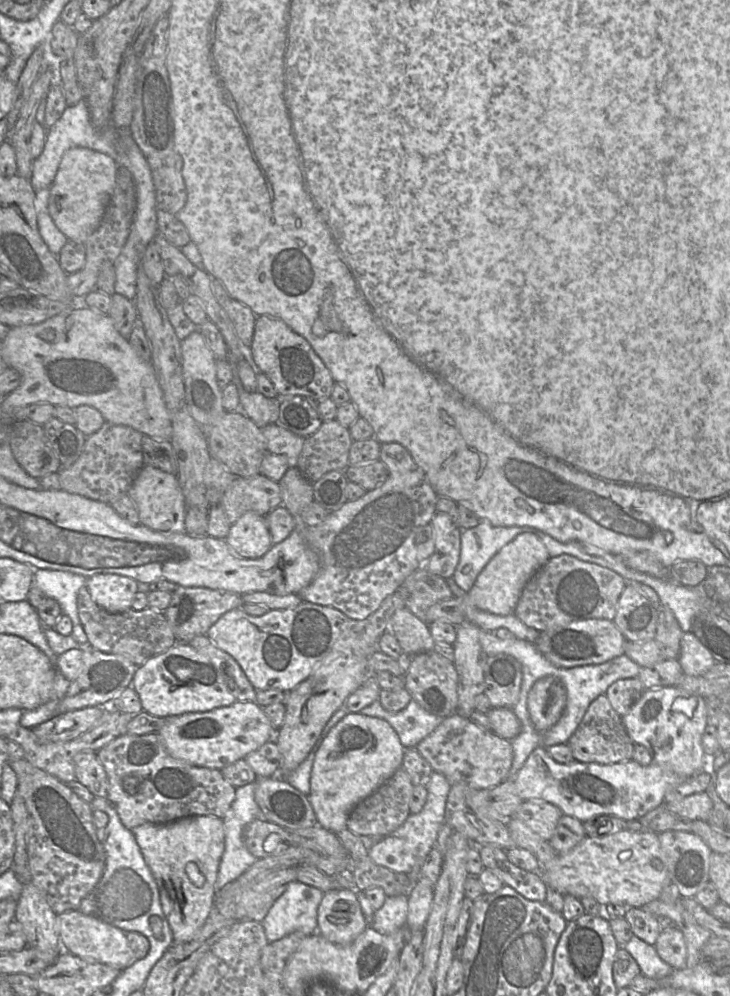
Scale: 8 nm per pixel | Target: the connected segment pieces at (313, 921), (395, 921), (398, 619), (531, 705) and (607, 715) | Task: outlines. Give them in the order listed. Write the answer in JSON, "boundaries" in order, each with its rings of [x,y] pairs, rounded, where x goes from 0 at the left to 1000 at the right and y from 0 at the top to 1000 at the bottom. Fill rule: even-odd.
{"boundaries":[[[[399,886],[358,926],[367,946],[404,935],[419,940],[434,937],[434,917],[442,899],[436,892]]],[[[558,899],[530,900],[525,910],[514,915],[507,930],[521,938],[536,938],[556,930],[558,917]]],[[[556,609],[541,613],[533,632],[544,641],[553,656],[570,658],[589,654],[597,646],[590,638],[586,626],[575,622]]],[[[760,679],[736,683],[723,697],[722,712],[737,735],[747,735],[768,720],[777,705],[771,685]]],[[[830,697],[819,699],[808,706],[777,747],[788,764],[819,767],[841,767],[864,763],[870,748],[859,736],[853,720],[840,712]]]]}

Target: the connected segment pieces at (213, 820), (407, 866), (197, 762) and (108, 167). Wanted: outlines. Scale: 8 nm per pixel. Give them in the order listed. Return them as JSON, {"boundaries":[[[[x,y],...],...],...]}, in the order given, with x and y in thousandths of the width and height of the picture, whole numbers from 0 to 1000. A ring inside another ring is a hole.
{"boundaries":[[[[293,818],[259,819],[230,826],[200,826],[178,834],[215,887],[222,913],[237,937],[237,947],[259,946],[293,915],[293,888],[308,850],[304,821]]],[[[538,838],[526,840],[507,851],[504,858],[514,867],[555,878],[562,876],[568,865],[564,848]]],[[[325,703],[315,709],[284,715],[262,715],[223,721],[227,722],[226,726],[215,736],[230,757],[259,767],[286,772],[303,773],[327,762],[334,762],[377,738],[360,711],[351,705]]],[[[115,148],[93,150],[68,187],[67,215],[78,229],[104,244],[115,244],[134,229],[159,186],[160,164],[149,156]]]]}

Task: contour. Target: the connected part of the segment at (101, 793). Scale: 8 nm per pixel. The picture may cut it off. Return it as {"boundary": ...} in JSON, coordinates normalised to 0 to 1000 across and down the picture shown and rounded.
{"boundary":[[[111,755],[101,760],[103,780],[132,801],[145,801],[147,777],[133,761],[132,755]]]}

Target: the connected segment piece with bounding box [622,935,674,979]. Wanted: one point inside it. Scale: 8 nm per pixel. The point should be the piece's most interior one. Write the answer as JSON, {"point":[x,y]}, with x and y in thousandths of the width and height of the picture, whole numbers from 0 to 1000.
{"point":[892,969]}

